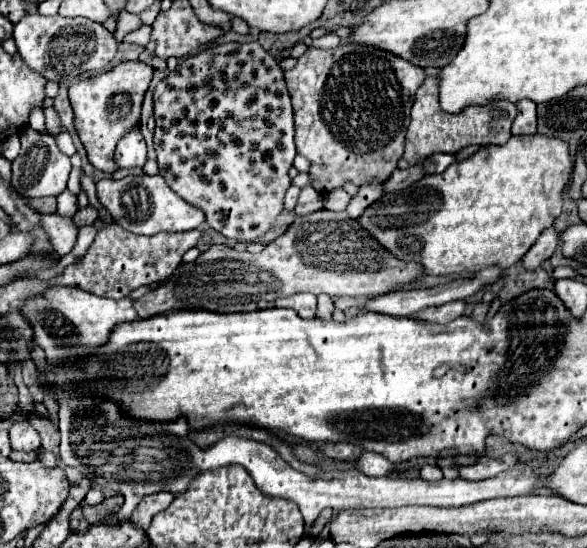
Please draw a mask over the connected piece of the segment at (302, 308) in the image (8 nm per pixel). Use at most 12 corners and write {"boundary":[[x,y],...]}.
{"boundary":[[310,292],[278,298],[276,308],[292,308],[314,318],[316,296]]}

